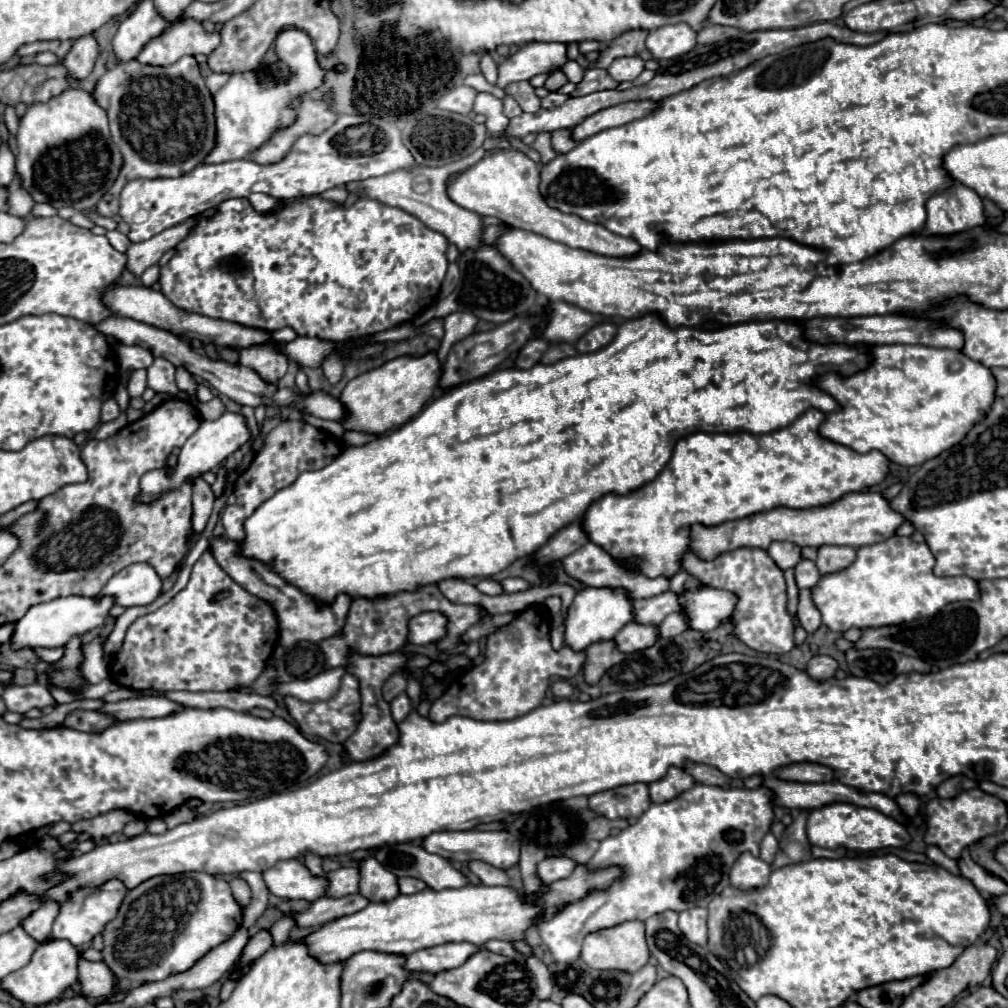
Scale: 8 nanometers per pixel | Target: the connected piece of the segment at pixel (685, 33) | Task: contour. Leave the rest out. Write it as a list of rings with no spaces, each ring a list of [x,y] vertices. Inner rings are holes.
[[[683,22],[661,26],[657,30],[651,30],[647,36],[647,50],[657,60],[669,60],[675,56],[683,56],[691,52],[695,44],[697,44],[697,32]]]

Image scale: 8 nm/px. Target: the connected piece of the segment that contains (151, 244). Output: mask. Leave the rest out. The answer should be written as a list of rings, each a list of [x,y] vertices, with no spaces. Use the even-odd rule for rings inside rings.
[[[189,218],[189,220],[185,220],[183,224],[177,224],[175,228],[163,230],[161,234],[149,238],[149,240],[145,240],[145,242],[131,244],[131,246],[127,248],[127,252],[125,252],[125,254],[127,254],[127,270],[129,270],[135,278],[139,278],[149,266],[157,264],[159,258],[161,258],[167,250],[175,248],[177,242],[181,242],[181,240],[187,236],[187,232],[189,232],[189,228],[191,228],[193,224],[195,224],[195,218]]]

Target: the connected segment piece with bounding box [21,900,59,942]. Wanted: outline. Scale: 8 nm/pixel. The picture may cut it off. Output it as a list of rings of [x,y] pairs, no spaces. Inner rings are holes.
[[[45,900],[39,910],[35,910],[31,916],[27,916],[21,926],[23,930],[37,942],[47,942],[51,938],[51,922],[55,920],[59,912],[59,906],[51,900]]]

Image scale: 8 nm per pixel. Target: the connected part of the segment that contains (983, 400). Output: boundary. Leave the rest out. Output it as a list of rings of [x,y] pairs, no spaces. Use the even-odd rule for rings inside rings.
[[[879,344],[869,346],[867,354],[871,356],[869,366],[853,376],[827,372],[815,380],[815,386],[831,394],[839,404],[839,410],[825,416],[825,422],[819,428],[821,436],[849,446],[855,452],[879,450],[899,466],[921,466],[947,448],[959,444],[971,426],[977,420],[983,420],[995,400],[995,378],[991,376],[991,370],[975,360],[969,360],[959,350],[931,348],[923,344]],[[955,360],[961,360],[961,370],[951,372],[949,364]]]

